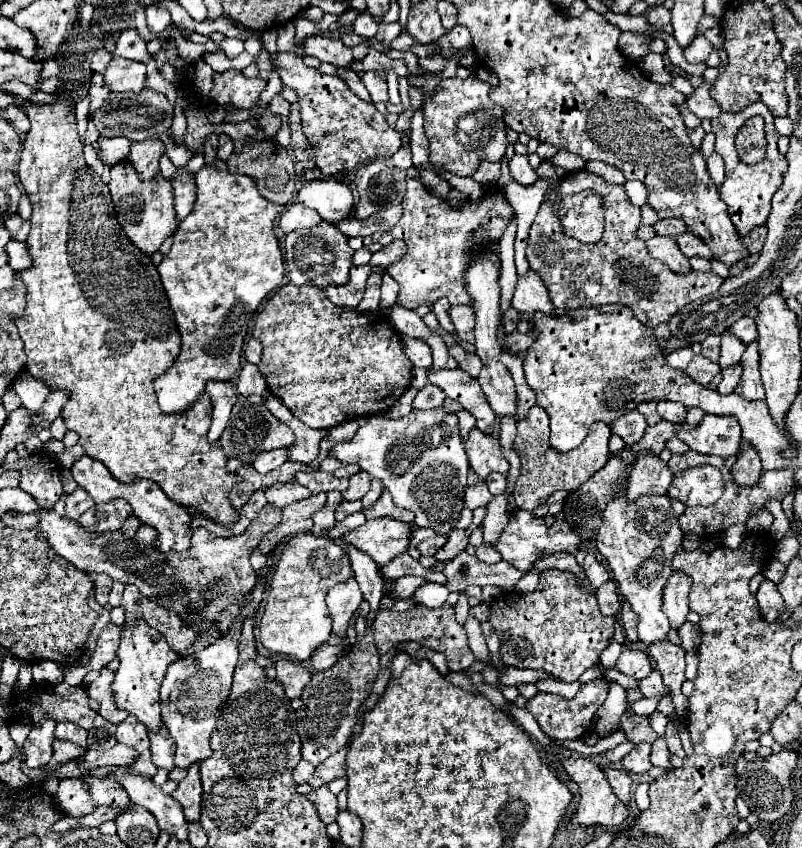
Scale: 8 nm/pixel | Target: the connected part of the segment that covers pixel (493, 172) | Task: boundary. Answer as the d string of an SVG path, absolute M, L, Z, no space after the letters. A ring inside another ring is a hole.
M481 160L479 162L479 168L477 172L471 176L475 182L497 182L499 178L499 164L493 164L493 162L487 162L487 160Z

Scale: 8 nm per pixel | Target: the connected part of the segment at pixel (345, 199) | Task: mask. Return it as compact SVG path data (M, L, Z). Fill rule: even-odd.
M303 180L297 190L297 202L315 208L319 216L331 225L348 218L354 208L349 186L337 180Z

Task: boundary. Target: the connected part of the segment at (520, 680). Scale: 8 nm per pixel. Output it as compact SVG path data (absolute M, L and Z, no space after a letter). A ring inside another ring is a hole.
M507 666L503 672L499 672L499 684L503 686L519 686L519 684L525 684L525 682L539 682L539 678L547 678L551 674L543 672L543 670L529 670L529 668L513 668L513 666Z

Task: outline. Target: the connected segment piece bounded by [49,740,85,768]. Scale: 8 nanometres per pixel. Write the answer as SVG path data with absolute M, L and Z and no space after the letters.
M55 740L53 742L53 758L49 762L49 766L57 766L57 764L63 764L63 762L69 762L69 760L75 760L77 756L85 754L83 748L71 744L71 742L61 742L61 740Z

